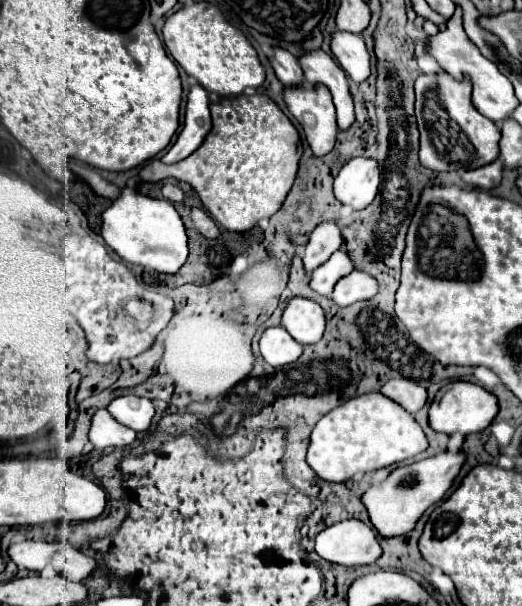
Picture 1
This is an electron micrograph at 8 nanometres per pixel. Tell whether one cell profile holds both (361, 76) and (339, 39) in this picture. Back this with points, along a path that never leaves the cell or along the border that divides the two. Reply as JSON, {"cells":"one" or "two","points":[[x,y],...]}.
{"cells":"one","points":[[360,65]]}

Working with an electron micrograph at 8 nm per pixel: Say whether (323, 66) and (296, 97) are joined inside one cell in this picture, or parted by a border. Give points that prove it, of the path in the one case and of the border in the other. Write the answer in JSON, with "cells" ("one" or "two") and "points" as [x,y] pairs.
{"cells":"two","points":[[304,85],[316,89],[322,86],[330,92],[330,97],[336,108],[336,121],[339,131]]}

